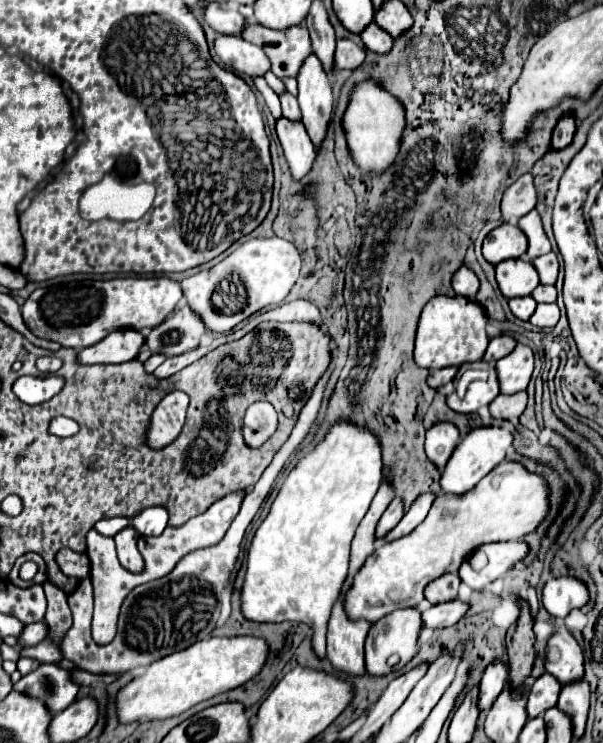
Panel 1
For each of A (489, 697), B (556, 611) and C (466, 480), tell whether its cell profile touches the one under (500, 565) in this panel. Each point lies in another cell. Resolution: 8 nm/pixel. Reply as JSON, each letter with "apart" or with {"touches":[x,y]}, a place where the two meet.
{"A":"apart","B":"apart","C":"apart"}

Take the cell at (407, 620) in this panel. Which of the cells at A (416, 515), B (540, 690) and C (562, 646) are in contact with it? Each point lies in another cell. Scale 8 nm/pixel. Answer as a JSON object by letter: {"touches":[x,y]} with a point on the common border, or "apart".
{"A":"apart","B":"apart","C":"apart"}

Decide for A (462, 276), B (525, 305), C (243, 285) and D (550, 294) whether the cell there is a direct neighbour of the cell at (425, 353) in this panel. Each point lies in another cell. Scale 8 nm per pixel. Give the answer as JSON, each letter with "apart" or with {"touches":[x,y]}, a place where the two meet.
{"A":{"touches":[465,297]},"B":"apart","C":"apart","D":"apart"}

